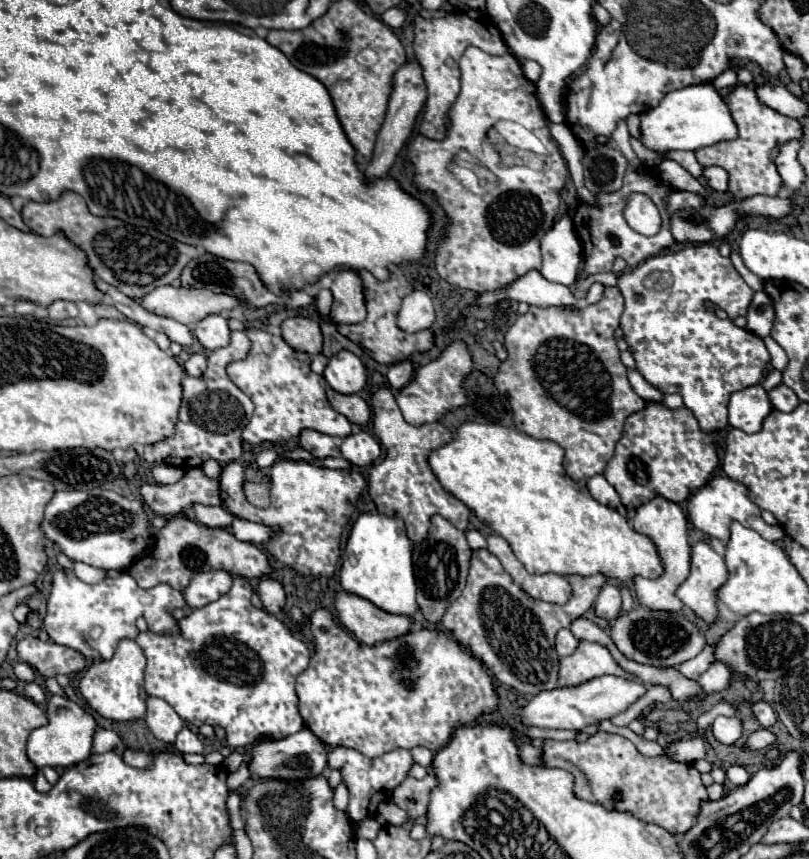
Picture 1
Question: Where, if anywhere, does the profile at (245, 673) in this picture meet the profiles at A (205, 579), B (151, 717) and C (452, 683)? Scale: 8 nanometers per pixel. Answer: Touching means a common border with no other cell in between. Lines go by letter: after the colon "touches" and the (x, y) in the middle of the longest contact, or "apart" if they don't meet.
A: touches (218, 598)
B: touches (170, 705)
C: touches (296, 692)

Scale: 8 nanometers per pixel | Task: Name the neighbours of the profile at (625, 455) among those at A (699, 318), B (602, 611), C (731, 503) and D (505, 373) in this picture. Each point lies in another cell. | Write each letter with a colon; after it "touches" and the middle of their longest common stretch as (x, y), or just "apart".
A: touches (698, 421)
B: apart
C: touches (695, 491)
D: touches (620, 435)

